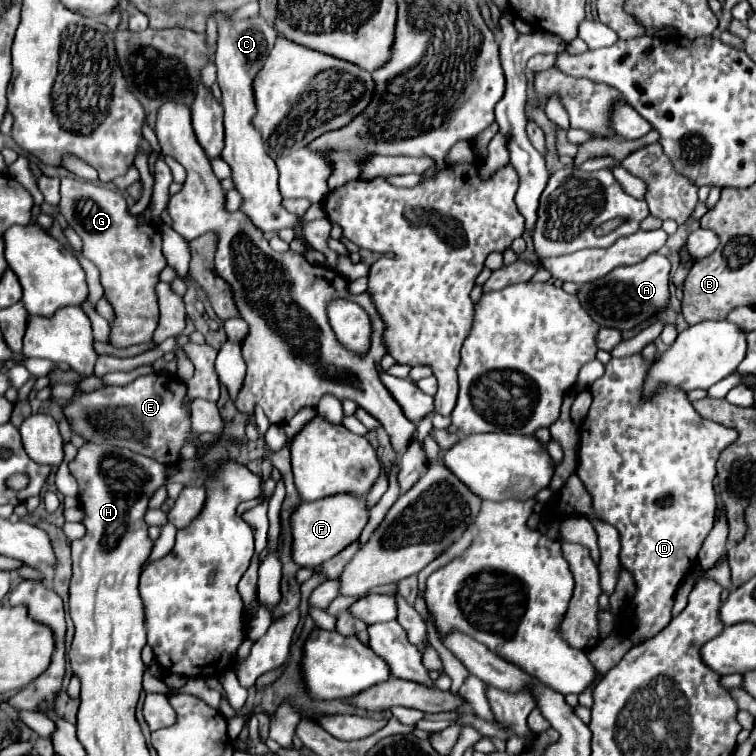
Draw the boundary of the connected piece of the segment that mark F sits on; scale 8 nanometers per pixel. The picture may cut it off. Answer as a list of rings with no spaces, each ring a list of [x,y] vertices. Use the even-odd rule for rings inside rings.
[[[332,496],[318,504],[300,504],[290,518],[292,528],[292,560],[302,568],[316,568],[336,556],[352,540],[356,540],[368,522],[364,500],[356,496]]]

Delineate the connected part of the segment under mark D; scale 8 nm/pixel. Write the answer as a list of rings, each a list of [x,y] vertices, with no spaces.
[[[640,354],[612,358],[606,364],[604,376],[590,386],[592,406],[582,422],[576,468],[576,476],[592,498],[596,516],[620,532],[620,562],[636,582],[636,592],[628,608],[620,614],[622,622],[632,624],[630,632],[626,632],[632,646],[644,644],[670,624],[676,588],[690,572],[692,562],[696,562],[698,550],[714,524],[716,492],[712,482],[716,476],[716,460],[738,438],[734,428],[702,418],[684,392],[662,390],[658,396],[642,402],[640,388],[648,366]]]

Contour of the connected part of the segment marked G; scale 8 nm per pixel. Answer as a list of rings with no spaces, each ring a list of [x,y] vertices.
[[[62,178],[60,194],[60,212],[82,238],[82,256],[100,270],[104,298],[116,312],[116,320],[110,326],[112,344],[124,348],[152,342],[152,334],[158,324],[156,284],[160,282],[158,276],[166,266],[160,250],[160,228],[152,222],[142,222],[136,214],[130,214],[124,196],[104,186]]]

